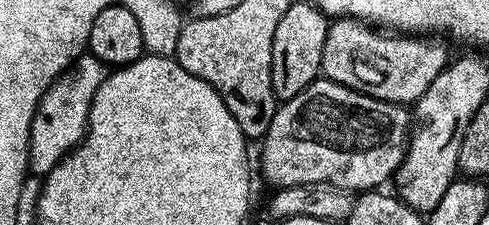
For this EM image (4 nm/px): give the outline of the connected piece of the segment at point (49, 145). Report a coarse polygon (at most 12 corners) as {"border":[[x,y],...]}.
{"border":[[80,55],[45,89],[28,168],[47,175],[88,131],[105,76]]}

